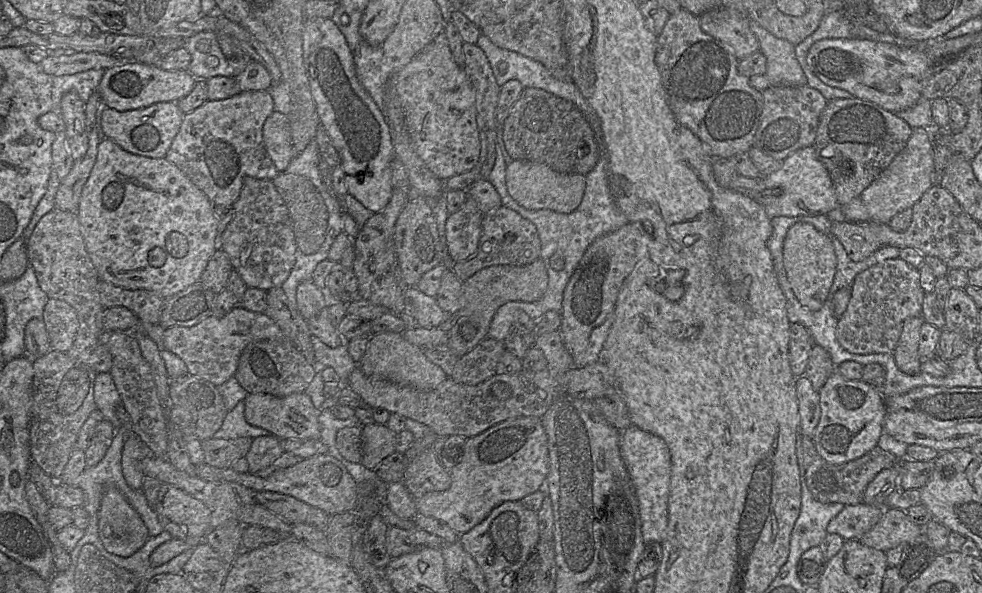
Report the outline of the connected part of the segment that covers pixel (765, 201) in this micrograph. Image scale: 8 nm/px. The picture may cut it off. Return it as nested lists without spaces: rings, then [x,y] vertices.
[[[814,146],[801,148],[781,162],[781,166],[768,176],[762,176],[757,188],[749,195],[760,203],[770,218],[777,216],[816,216],[827,215],[835,209],[839,203],[836,198],[835,189],[828,170],[817,158]]]

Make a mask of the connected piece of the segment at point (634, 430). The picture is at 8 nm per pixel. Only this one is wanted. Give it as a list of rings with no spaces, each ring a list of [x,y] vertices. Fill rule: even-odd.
[[[631,425],[621,434],[620,454],[633,483],[638,499],[641,531],[644,542],[662,543],[668,525],[668,499],[671,480],[671,453],[657,435]]]

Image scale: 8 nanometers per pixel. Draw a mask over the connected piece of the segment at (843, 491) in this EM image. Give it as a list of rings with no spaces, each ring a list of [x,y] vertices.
[[[801,428],[800,439],[807,485],[813,497],[821,503],[842,503],[845,505],[863,503],[864,492],[868,484],[878,473],[896,465],[898,462],[896,456],[891,452],[876,446],[860,458],[843,464],[831,464],[818,454],[812,438],[802,433]]]

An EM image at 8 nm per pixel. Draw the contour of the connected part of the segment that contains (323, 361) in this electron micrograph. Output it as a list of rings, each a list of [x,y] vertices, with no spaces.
[[[312,337],[314,352],[314,364],[318,368],[330,367],[339,375],[340,381],[347,386],[347,382],[352,371],[359,365],[350,356],[347,343],[331,348],[325,345],[316,337]]]

